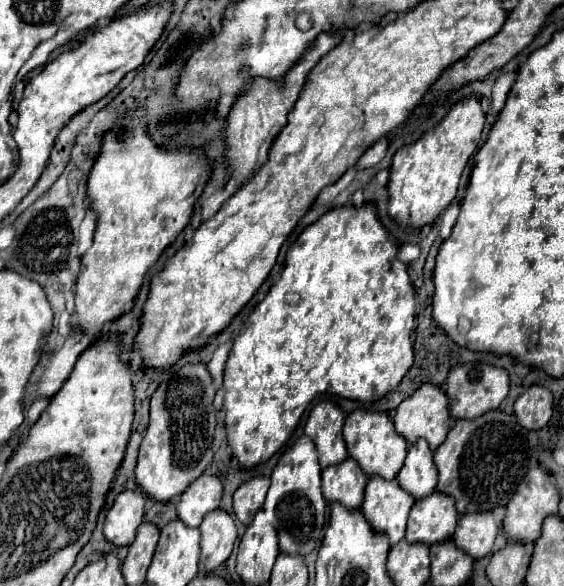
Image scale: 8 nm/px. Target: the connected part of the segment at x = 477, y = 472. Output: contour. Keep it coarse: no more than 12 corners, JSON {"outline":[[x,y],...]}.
{"outline":[[491,410],[435,450],[459,514],[503,512],[529,468],[527,430]]}

